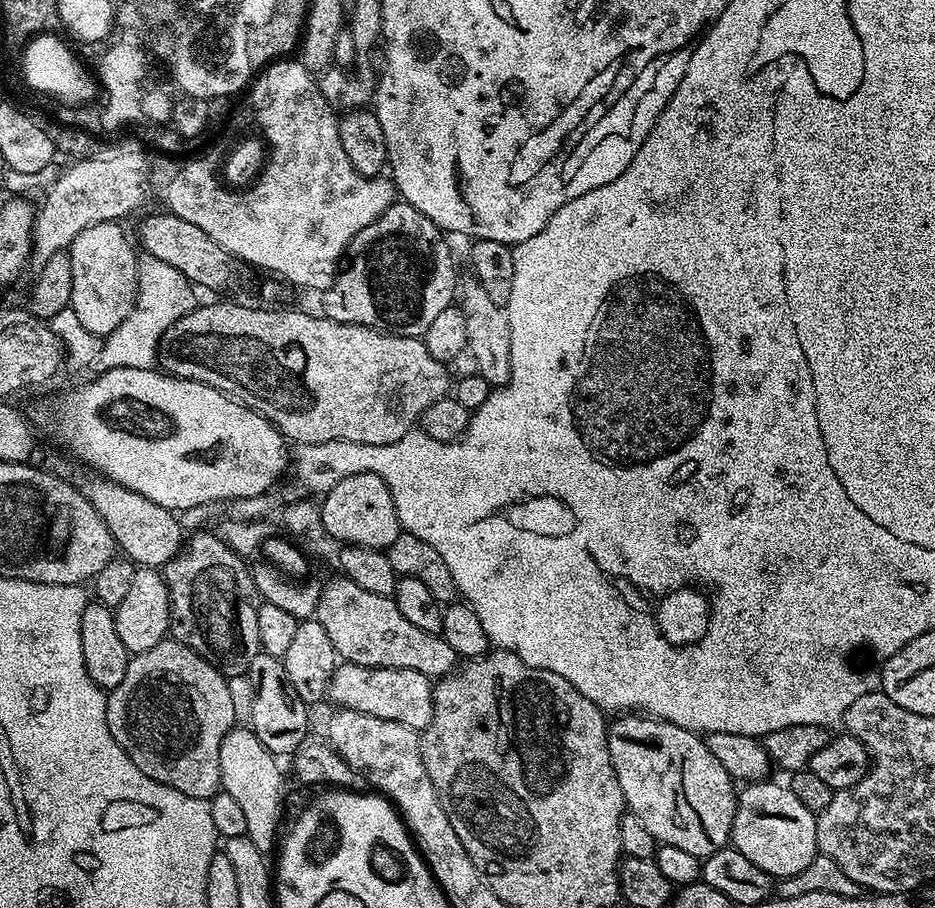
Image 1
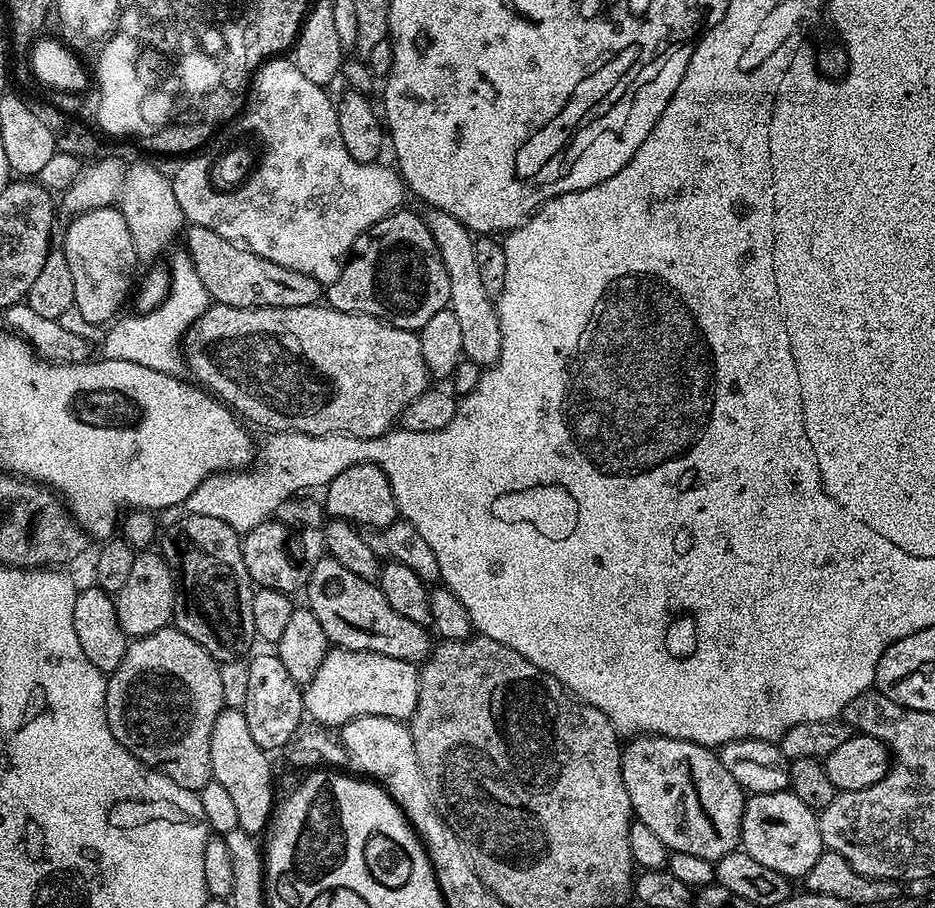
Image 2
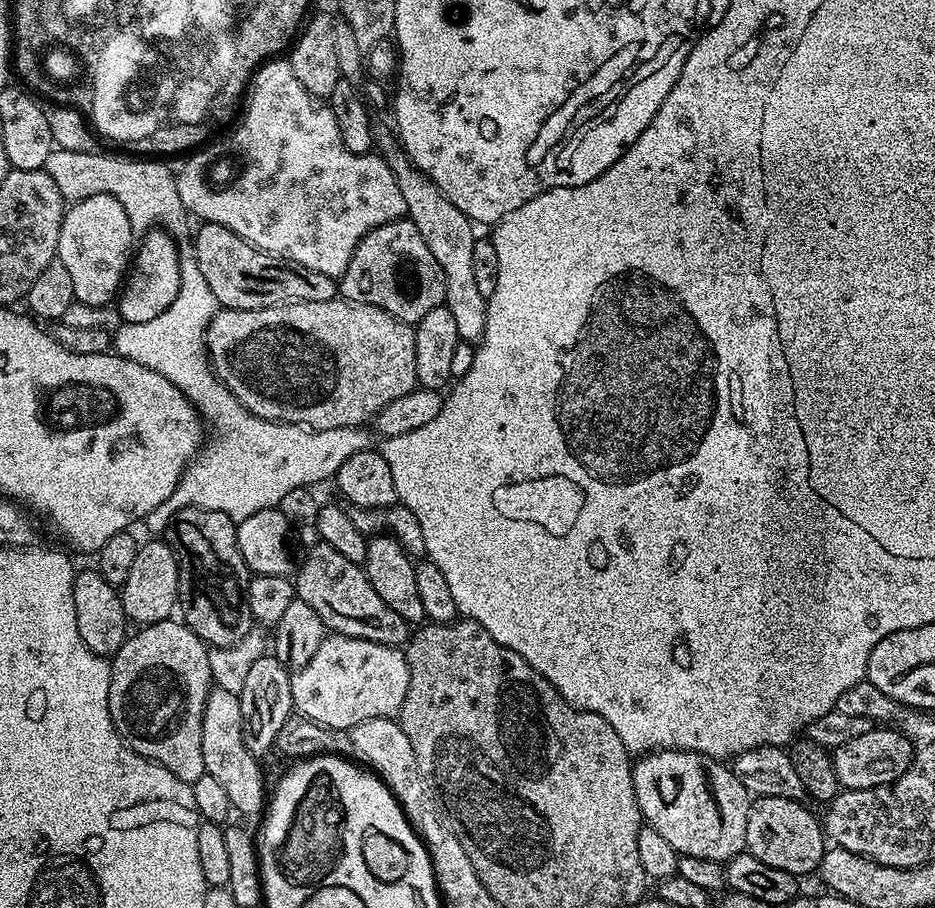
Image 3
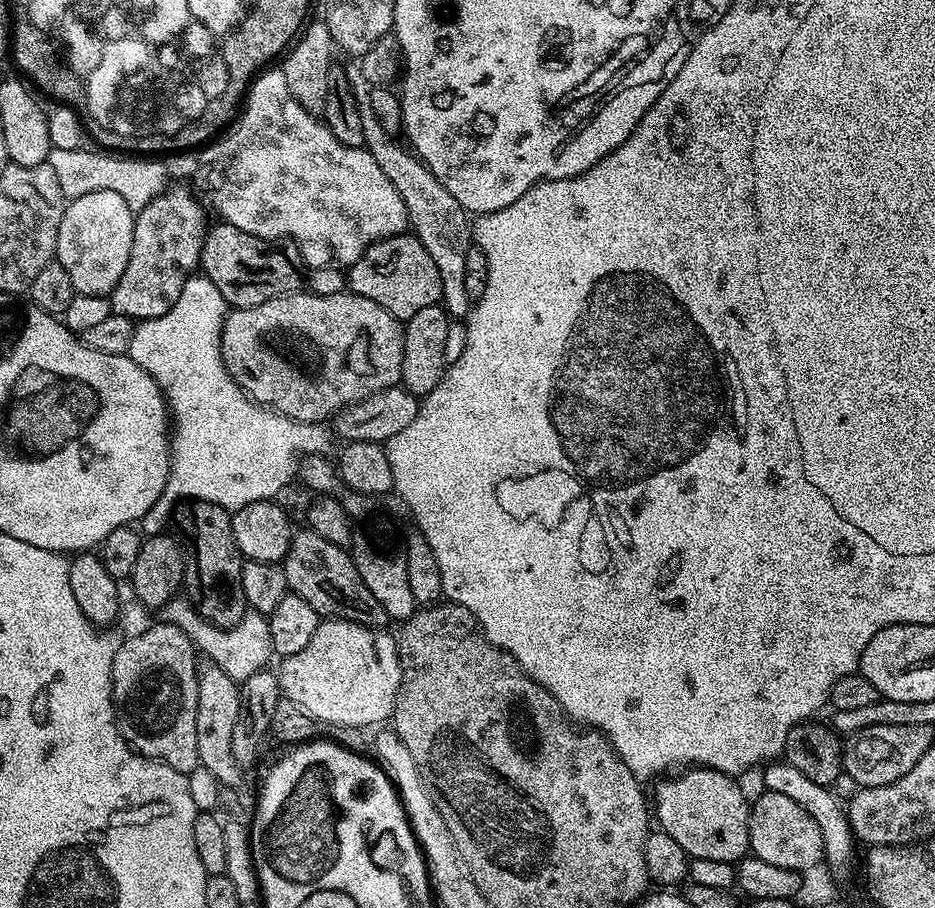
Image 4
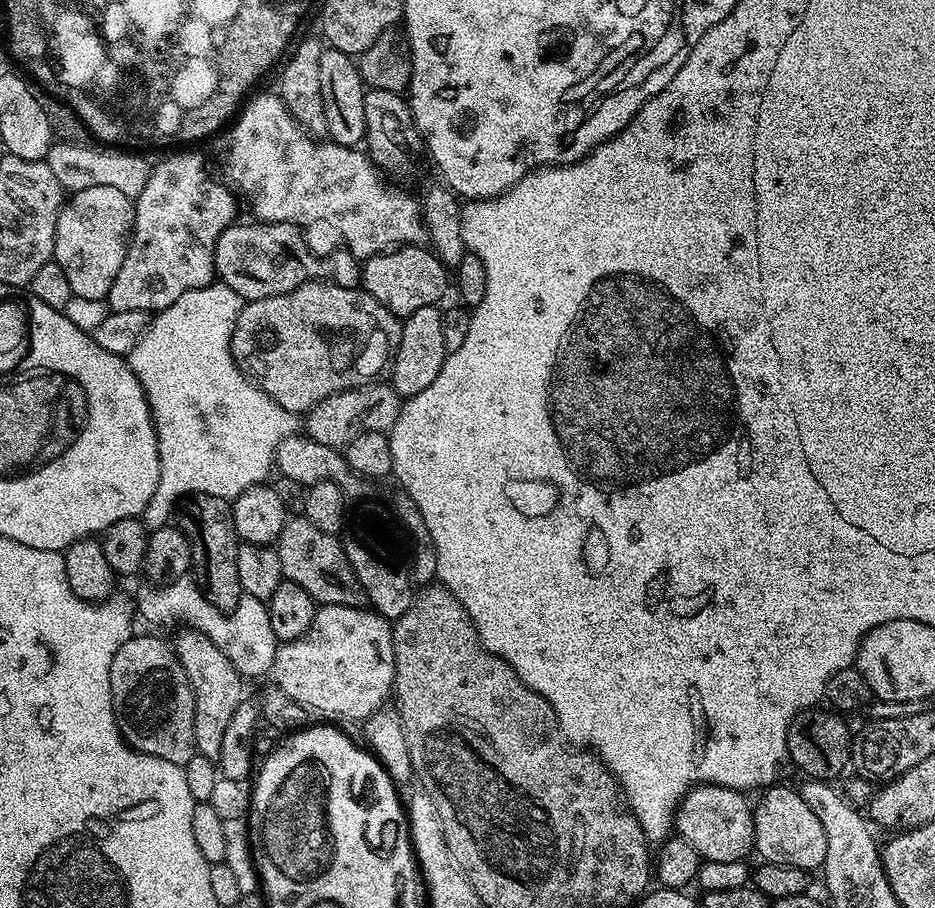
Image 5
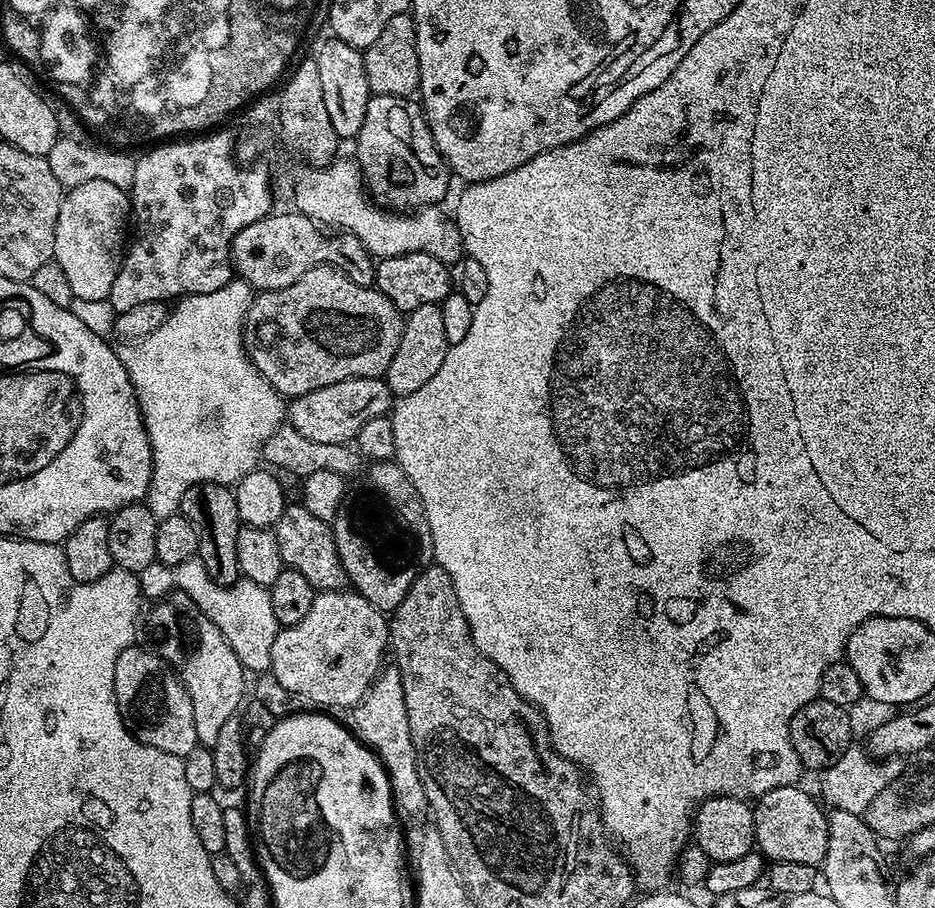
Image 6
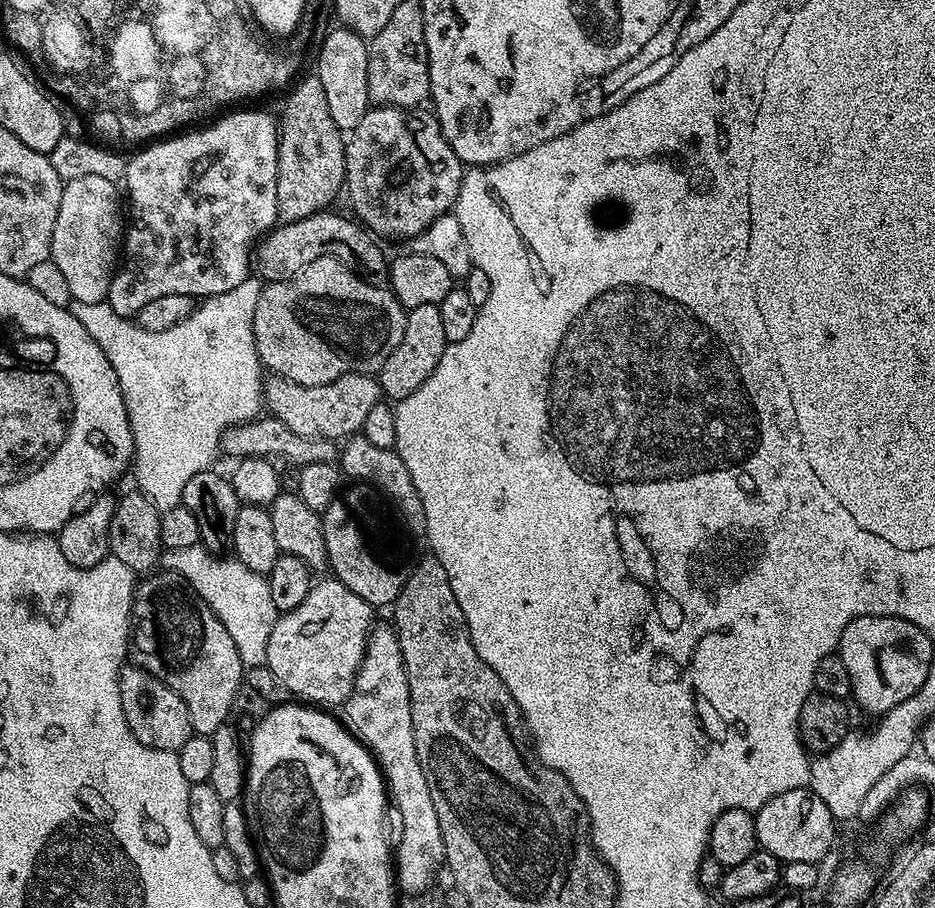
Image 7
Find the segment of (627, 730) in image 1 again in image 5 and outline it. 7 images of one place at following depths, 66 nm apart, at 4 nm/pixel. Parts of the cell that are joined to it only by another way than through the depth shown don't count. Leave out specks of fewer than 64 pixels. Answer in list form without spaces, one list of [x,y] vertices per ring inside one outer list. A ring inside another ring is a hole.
[[[701,784],[694,786],[681,800],[674,817],[674,828],[678,835],[704,860],[714,862],[734,862],[743,860],[753,851],[754,822],[752,821],[753,805],[743,791],[718,786],[717,784]]]

